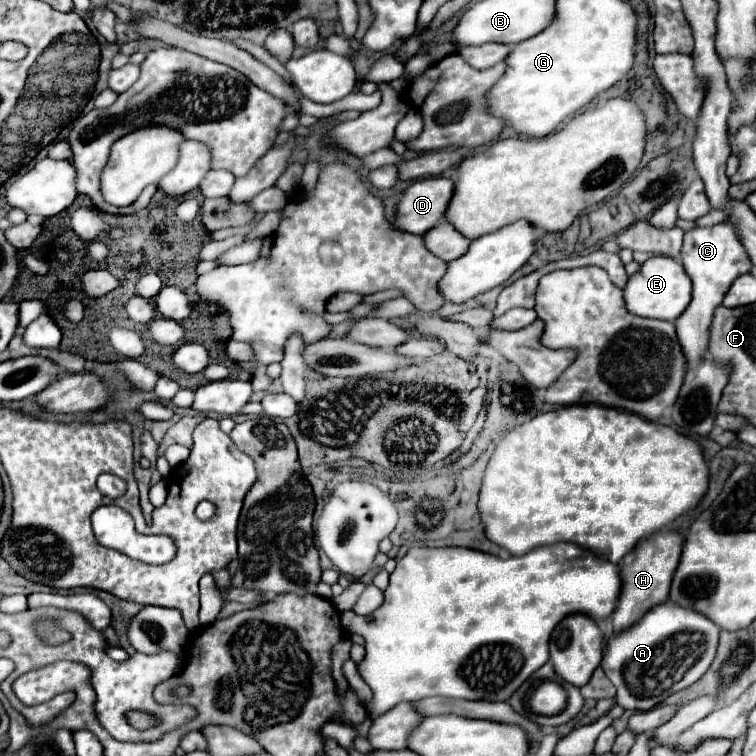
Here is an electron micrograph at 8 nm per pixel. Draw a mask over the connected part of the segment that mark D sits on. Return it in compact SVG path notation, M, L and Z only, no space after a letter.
M430 177L404 189L392 221L396 231L424 235L432 229L444 217L448 199L452 197L452 187L452 179Z

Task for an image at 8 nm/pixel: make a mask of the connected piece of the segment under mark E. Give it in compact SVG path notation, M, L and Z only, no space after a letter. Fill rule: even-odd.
M656 255L656 257L650 257L648 261L644 261L638 273L628 277L626 287L622 289L622 293L624 293L626 309L630 313L640 315L640 317L674 321L676 317L680 317L680 313L690 303L692 283L690 283L688 275L684 273L684 267L678 261L662 257L662 255Z

